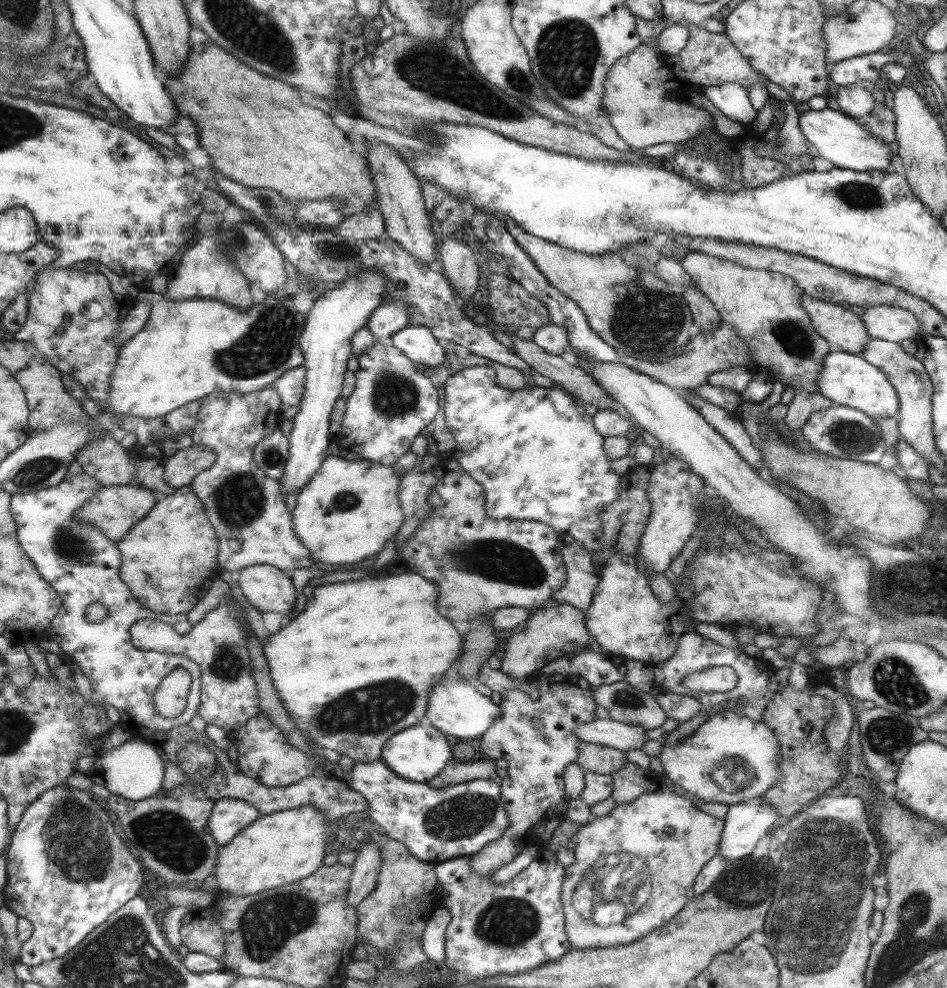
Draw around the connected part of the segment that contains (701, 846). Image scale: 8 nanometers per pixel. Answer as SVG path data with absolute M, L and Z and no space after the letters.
M664 775L657 777L657 780L661 782L660 788L657 790L650 792L650 794L642 794L641 797L636 798L633 802L630 803L624 803L619 804L619 806L616 806L614 810L612 810L611 814L609 813L607 816L602 816L601 818L598 817L592 817L590 822L588 822L586 825L582 825L579 829L579 832L575 835L575 838L573 839L573 842L575 843L576 847L574 847L574 852L576 854L576 857L574 857L574 863L572 866L568 868L568 873L566 875L566 881L562 885L562 892L561 892L561 901L564 903L564 913L565 913L565 931L566 935L569 938L569 942L578 949L594 949L594 948L613 948L614 946L625 946L626 944L631 944L632 942L640 941L642 938L646 937L648 934L652 934L657 928L660 928L672 920L672 917L678 916L678 913L681 912L682 909L686 908L686 905L689 904L690 900L693 900L694 898L694 880L700 874L700 871L702 870L703 866L708 863L710 858L712 856L716 856L716 854L719 854L719 850L721 848L721 837L724 833L725 829L725 820L724 819L716 819L713 815L706 814L704 811L702 811L700 808L698 809L692 801L683 797L680 797L680 795L676 794L674 792L675 785Z

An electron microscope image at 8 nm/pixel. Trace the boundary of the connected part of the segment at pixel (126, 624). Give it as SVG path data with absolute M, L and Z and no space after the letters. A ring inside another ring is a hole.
M84 471L80 474L69 473L64 478L64 482L58 484L58 486L52 486L32 494L13 495L13 511L19 524L19 538L26 552L37 563L44 578L62 596L64 606L60 614L54 619L53 633L59 639L59 644L63 649L63 657L82 668L91 681L97 697L117 708L121 713L121 724L125 730L135 731L135 728L140 726L140 728L150 728L154 732L158 732L158 730L162 730L162 732L173 731L180 725L189 724L193 717L197 716L198 709L201 706L201 667L181 653L170 654L136 648L131 641L130 626L134 622L145 618L159 618L162 622L170 624L178 634L184 635L193 629L193 624L186 619L185 614L161 615L138 603L130 590L129 583L122 578L124 554L120 550L119 542L111 540L110 536L106 536L106 532L100 530L98 526L94 526L90 522L84 522L84 520L78 520L78 510L82 509L90 499L94 499L94 495L98 495L98 491L104 489L104 487L106 486L96 476ZM94 603L104 603L110 608L108 617L102 622L93 623L88 620L88 606ZM176 668L184 668L191 674L192 682L187 706L179 716L164 718L156 712L154 693L162 679Z

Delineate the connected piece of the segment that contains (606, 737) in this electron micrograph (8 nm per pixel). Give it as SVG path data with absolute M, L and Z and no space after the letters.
M600 718L578 725L577 736L581 742L611 746L622 752L642 749L646 738L644 728L640 726Z

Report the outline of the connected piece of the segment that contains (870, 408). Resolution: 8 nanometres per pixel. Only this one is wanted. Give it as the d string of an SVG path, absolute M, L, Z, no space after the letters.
M830 352L826 356L824 370L818 376L819 393L830 399L833 404L854 407L864 411L872 418L896 417L901 403L896 388L889 382L888 376L877 366L849 352Z

